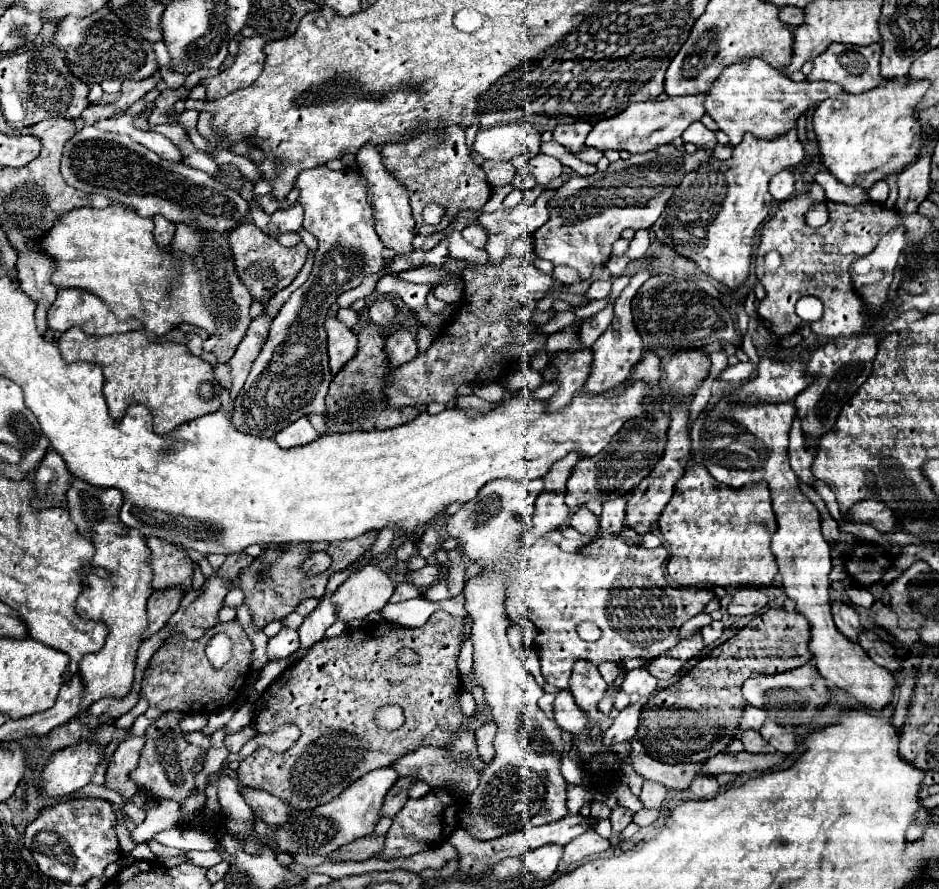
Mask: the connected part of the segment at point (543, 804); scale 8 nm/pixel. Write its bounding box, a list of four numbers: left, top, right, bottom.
[465,571,567,841]

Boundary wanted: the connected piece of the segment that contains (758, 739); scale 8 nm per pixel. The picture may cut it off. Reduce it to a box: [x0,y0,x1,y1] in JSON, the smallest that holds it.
[741,729,775,753]

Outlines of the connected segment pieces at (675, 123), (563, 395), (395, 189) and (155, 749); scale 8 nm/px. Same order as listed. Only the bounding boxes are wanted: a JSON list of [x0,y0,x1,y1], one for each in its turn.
[[587,95,703,153],[547,319,593,411],[355,145,415,255],[129,713,207,803]]

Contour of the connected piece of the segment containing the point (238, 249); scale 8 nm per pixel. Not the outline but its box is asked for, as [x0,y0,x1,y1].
[229,221,309,303]

